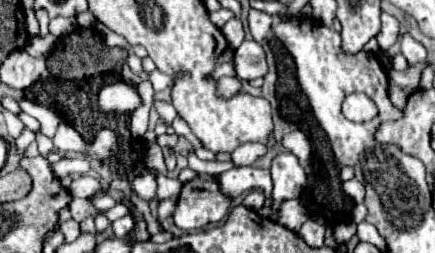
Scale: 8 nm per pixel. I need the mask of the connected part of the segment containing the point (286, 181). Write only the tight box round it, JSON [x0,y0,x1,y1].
[272,152,308,220]

